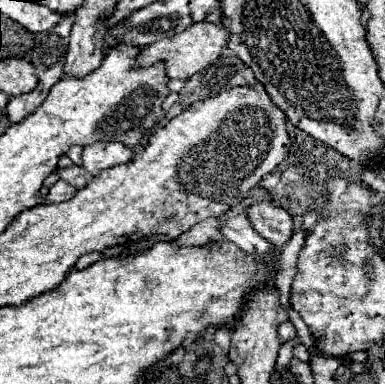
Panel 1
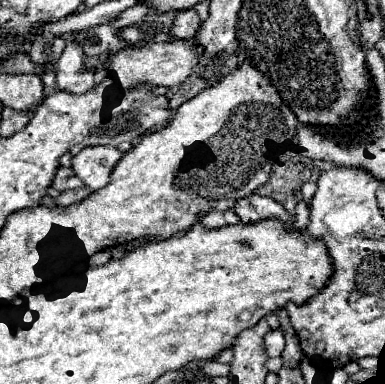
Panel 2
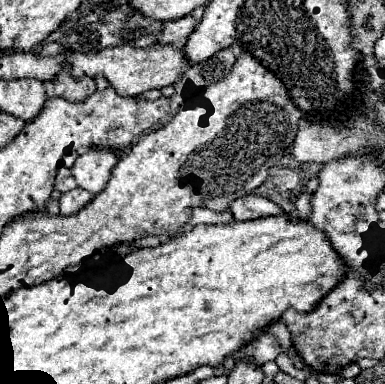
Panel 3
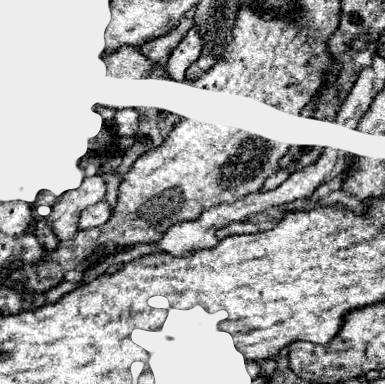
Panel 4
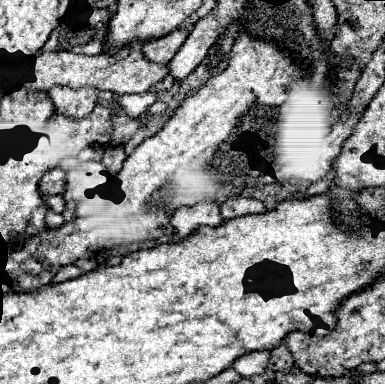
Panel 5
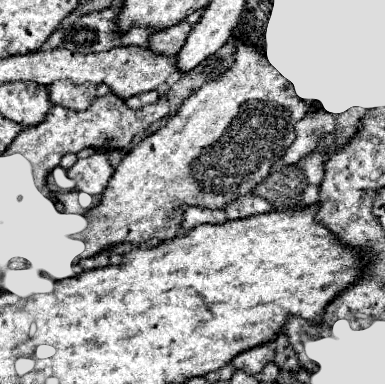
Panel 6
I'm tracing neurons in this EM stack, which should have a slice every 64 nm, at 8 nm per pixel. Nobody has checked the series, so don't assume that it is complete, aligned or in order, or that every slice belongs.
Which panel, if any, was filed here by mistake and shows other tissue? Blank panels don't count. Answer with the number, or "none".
none

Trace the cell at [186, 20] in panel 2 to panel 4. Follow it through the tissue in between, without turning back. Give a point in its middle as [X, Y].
[158, 51]

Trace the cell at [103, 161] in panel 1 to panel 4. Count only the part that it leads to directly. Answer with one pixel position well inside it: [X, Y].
[64, 215]

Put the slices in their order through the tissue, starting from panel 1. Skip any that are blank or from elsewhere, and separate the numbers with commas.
1, 2, 3, 6, 5, 4

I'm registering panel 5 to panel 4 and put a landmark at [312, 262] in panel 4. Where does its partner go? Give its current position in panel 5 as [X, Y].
[315, 248]

